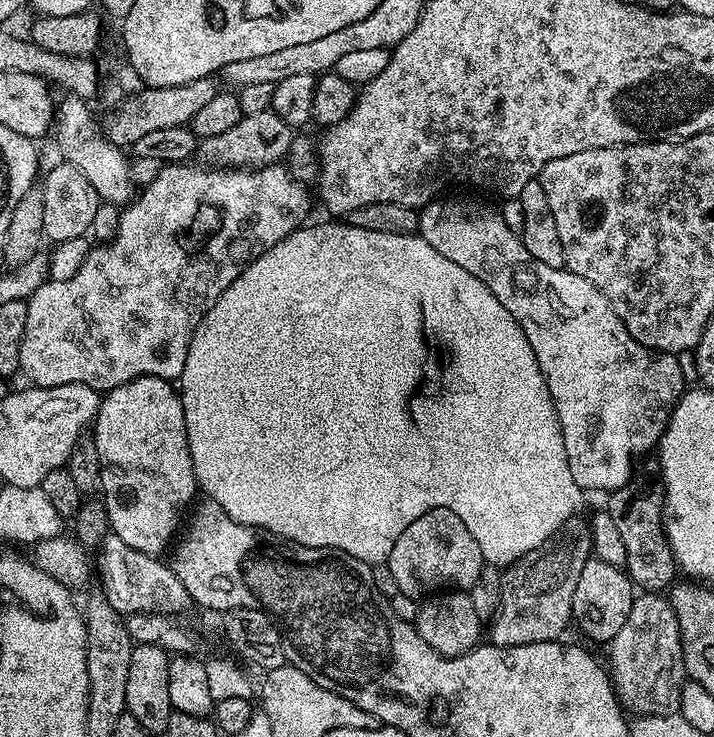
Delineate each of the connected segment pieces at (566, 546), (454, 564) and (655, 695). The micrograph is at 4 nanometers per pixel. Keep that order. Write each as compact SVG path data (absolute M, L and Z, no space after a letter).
M587 531L567 532L543 550L526 554L503 569L500 610L490 621L491 643L505 648L550 642L560 640L568 624L570 628L574 586L578 586L578 574L582 574L582 566L586 566L590 558L590 536Z
M441 509L430 510L422 514L422 518L410 522L410 526L402 530L398 542L394 542L394 550L390 550L386 563L390 574L394 574L396 591L424 598L441 590L467 590L478 582L478 574L486 567L478 542L474 542L466 526L458 522L447 524L443 518Z
M655 592L637 595L622 630L610 641L610 675L620 703L642 716L670 716L679 709L680 688L686 682L678 618L671 599Z

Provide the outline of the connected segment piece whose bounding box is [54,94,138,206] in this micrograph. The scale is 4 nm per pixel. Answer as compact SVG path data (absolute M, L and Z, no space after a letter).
M71 94L63 97L65 100L58 104L55 113L54 137L60 152L67 163L73 164L82 174L86 174L86 182L98 190L101 201L106 204L127 206L137 195L137 185L133 184L129 172L130 160L123 156L117 145L111 144L107 137L101 134L98 124L92 121L92 112L89 105L78 96Z

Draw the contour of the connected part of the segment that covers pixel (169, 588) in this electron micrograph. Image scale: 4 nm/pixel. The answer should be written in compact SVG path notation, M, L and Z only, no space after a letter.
M111 534L104 537L104 542L99 545L98 552L100 552L100 584L104 587L101 589L103 595L108 597L110 606L114 606L114 610L118 610L122 614L162 612L166 616L176 616L190 608L186 586L182 586L182 582L165 561L163 564L163 559L134 550L130 546L126 546L126 542L122 542L122 538Z

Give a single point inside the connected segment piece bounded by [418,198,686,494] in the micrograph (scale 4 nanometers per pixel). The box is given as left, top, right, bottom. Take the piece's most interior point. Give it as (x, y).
(609, 391)

